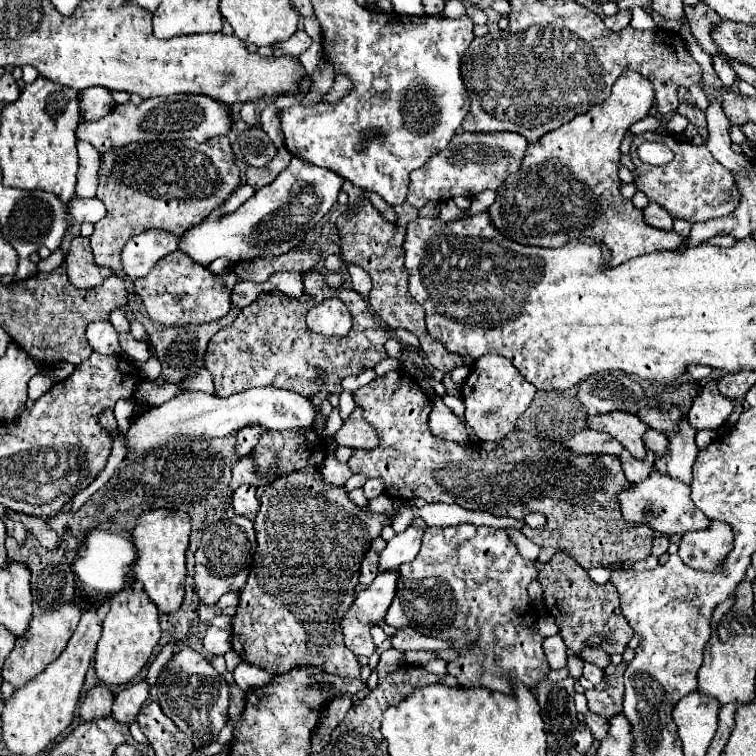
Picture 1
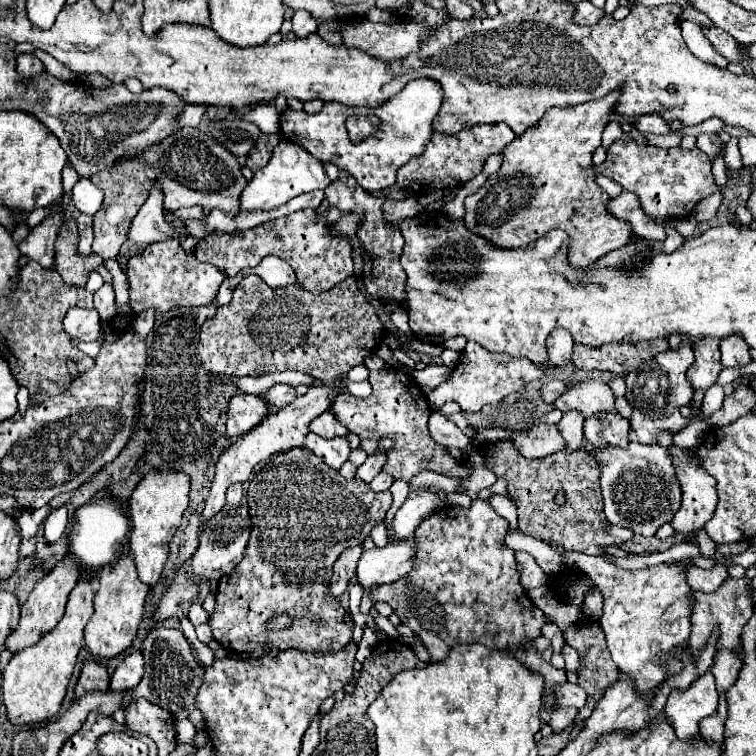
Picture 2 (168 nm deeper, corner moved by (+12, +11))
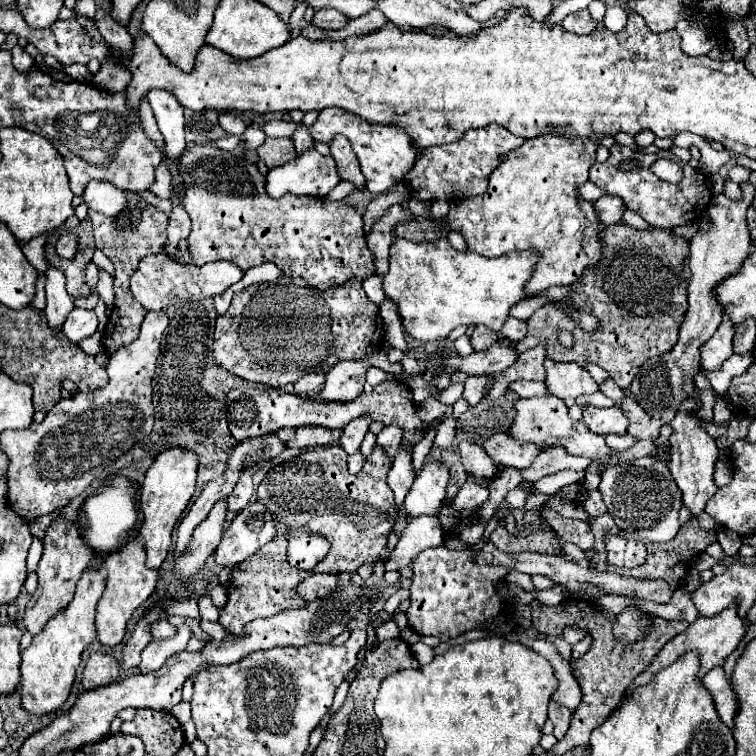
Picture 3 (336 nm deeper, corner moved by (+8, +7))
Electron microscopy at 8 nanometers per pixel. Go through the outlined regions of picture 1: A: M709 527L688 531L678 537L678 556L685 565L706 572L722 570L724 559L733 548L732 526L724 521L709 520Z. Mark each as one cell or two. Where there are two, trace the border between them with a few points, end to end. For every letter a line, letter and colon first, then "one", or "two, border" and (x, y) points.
A: one

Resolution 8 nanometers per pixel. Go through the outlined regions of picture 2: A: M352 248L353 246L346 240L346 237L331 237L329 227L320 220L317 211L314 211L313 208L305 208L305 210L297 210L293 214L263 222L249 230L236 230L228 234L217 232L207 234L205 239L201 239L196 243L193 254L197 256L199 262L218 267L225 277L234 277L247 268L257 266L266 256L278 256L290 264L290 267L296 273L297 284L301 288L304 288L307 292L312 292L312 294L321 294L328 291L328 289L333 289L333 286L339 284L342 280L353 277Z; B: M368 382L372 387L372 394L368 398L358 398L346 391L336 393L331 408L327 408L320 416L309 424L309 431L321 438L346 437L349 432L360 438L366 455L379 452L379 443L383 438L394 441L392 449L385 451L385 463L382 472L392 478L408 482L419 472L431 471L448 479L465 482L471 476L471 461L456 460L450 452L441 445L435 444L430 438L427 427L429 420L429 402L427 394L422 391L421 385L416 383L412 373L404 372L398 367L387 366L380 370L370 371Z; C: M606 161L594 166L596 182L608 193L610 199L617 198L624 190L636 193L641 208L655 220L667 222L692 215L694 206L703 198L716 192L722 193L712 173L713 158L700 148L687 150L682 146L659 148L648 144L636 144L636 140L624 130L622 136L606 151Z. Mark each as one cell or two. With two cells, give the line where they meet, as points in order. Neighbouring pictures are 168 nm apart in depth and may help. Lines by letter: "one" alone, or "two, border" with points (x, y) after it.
A: one
B: two, border (331, 408), (331, 412), (349, 431)
C: two, border (597, 174), (603, 174), (613, 179), (624, 189)

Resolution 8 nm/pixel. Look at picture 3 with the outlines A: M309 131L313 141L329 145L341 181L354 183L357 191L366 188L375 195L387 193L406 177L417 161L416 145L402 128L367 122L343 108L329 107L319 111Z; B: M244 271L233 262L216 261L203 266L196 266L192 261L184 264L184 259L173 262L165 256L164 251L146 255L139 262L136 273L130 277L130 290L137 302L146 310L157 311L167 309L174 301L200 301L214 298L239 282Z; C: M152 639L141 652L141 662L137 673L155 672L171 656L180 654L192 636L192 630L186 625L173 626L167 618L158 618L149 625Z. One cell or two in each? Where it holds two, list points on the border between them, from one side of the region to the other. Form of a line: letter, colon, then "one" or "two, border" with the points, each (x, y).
A: two, border (329, 145), (329, 141), (337, 133), (341, 133), (347, 139), (357, 157), (365, 187)
B: one
C: two, border (177, 627), (175, 633), (171, 636), (163, 639), (153, 639)

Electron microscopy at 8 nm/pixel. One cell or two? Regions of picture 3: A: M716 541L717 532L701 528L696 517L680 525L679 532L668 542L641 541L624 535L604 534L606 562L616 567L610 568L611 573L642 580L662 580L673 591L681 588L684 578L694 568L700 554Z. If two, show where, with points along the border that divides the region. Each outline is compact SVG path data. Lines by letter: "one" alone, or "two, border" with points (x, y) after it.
A: two, border (645, 541), (646, 554), (645, 559), (641, 563), (631, 568), (616, 567)

